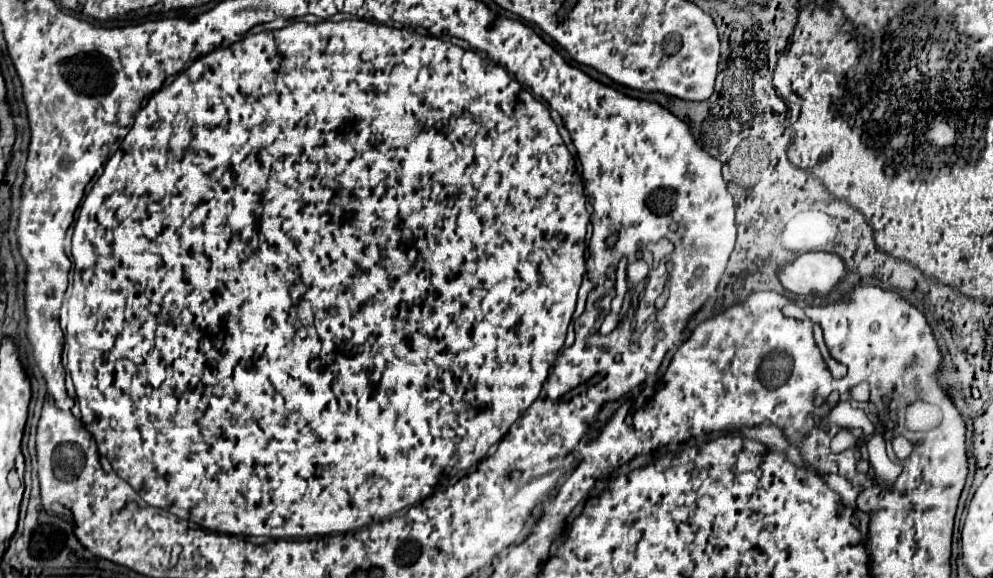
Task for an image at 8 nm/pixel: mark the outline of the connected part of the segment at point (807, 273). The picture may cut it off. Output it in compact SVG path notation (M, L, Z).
M805 253L785 265L779 271L779 279L783 287L795 295L827 297L839 287L841 277L847 273L845 261L835 253Z

